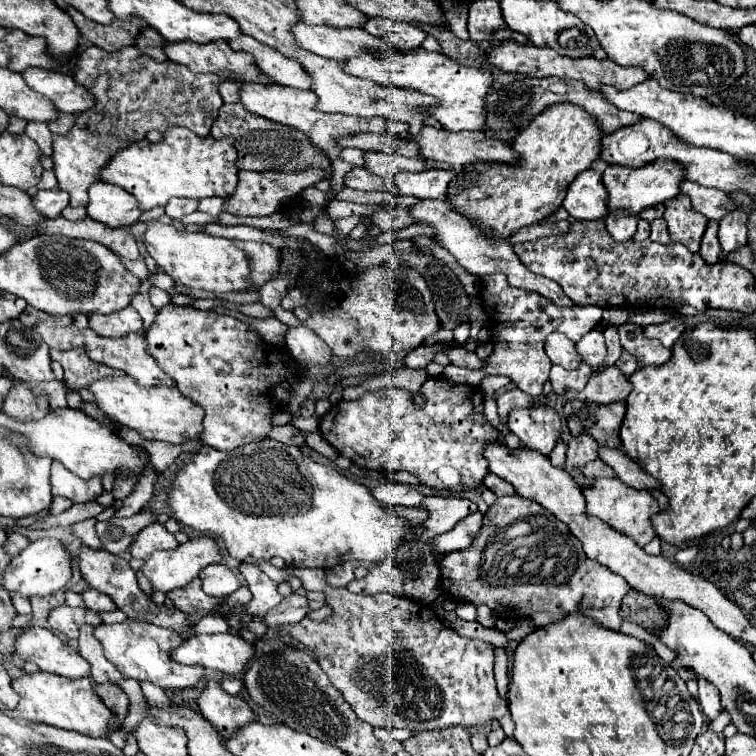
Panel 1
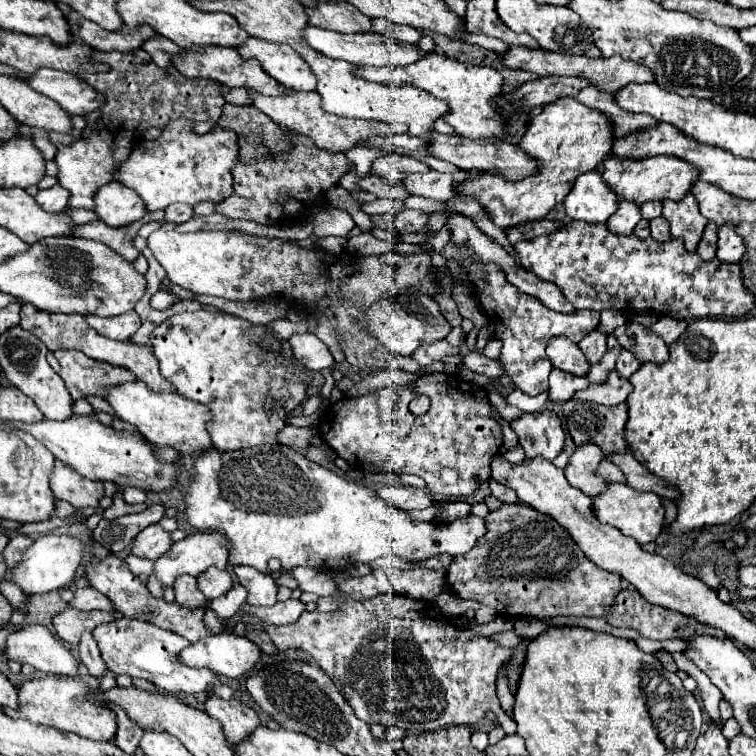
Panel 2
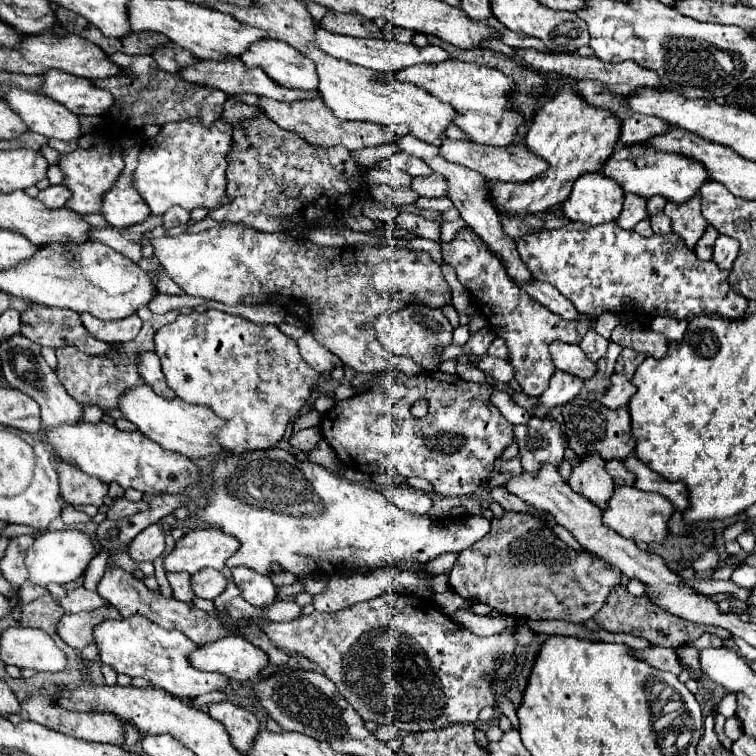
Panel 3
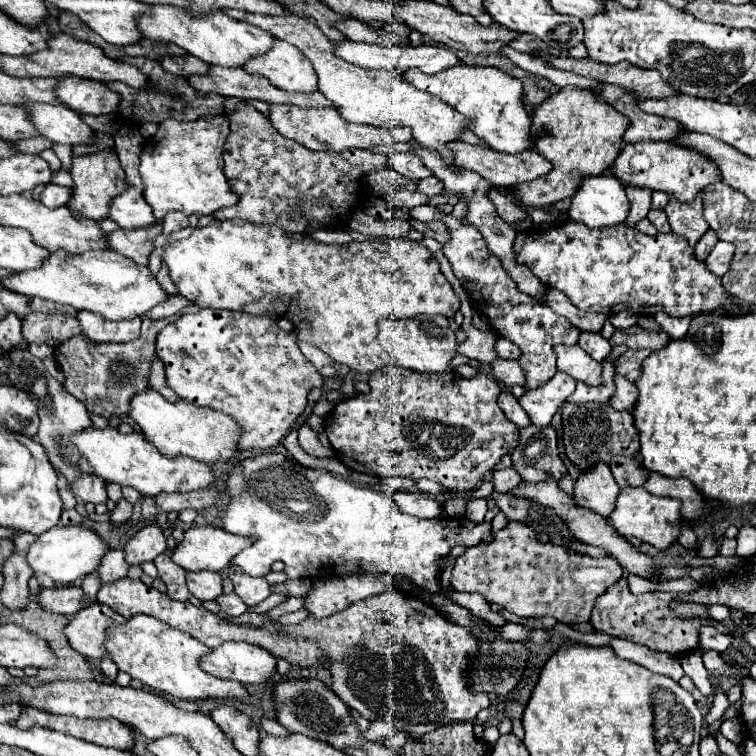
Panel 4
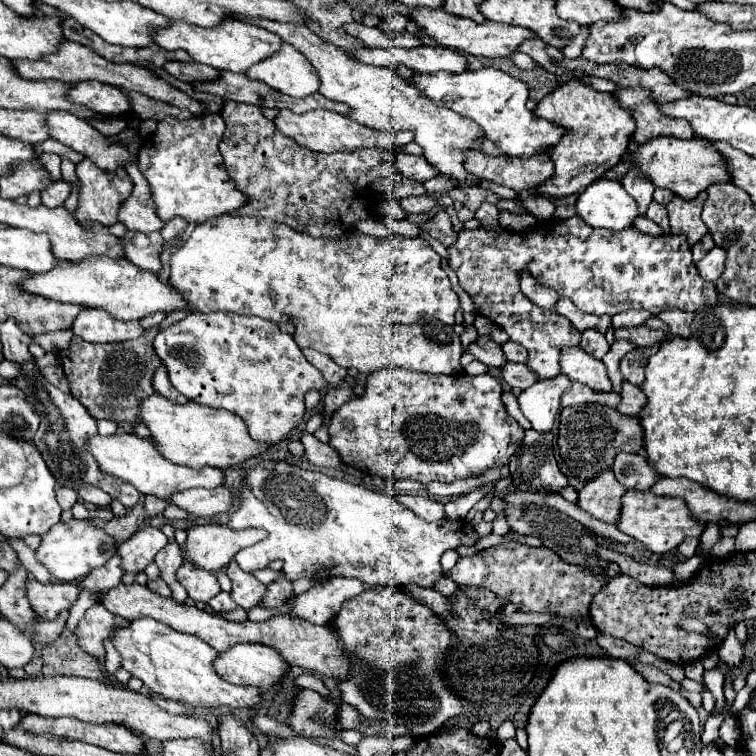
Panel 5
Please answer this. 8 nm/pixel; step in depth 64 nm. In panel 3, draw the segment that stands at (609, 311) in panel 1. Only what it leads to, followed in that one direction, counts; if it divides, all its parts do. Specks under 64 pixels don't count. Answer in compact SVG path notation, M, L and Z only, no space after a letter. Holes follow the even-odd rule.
M604 312L597 318L595 330L604 338L610 339L613 329L620 324L619 315L612 312Z

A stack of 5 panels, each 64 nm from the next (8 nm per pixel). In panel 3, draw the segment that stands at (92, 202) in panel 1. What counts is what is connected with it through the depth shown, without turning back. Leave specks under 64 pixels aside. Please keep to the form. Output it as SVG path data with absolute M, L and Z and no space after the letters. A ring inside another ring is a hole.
M124 170L116 184L102 198L102 214L110 226L126 228L150 214L142 196L132 186L132 170Z

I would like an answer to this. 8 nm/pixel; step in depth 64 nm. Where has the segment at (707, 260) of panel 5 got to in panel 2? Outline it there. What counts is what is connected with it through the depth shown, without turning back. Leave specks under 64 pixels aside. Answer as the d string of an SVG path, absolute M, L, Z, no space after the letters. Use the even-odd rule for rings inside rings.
M724 224L718 230L718 260L722 262L740 262L744 254L744 238L736 234L736 228L732 224Z

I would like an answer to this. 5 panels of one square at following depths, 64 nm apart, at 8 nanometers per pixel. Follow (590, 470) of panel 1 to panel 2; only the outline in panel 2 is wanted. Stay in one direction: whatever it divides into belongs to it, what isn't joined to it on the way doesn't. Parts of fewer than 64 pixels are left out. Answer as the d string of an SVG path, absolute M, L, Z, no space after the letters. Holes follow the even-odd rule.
M602 460L602 462L600 462L596 474L598 474L600 478L608 480L608 482L624 482L624 474L622 474L614 464L610 464L608 460Z

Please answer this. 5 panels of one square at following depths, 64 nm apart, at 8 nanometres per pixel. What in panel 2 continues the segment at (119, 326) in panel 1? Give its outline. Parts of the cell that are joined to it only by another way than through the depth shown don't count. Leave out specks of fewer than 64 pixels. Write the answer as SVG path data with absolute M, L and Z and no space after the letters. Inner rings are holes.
M134 310L112 318L86 316L86 320L100 336L106 336L110 340L128 340L140 328L140 316Z

